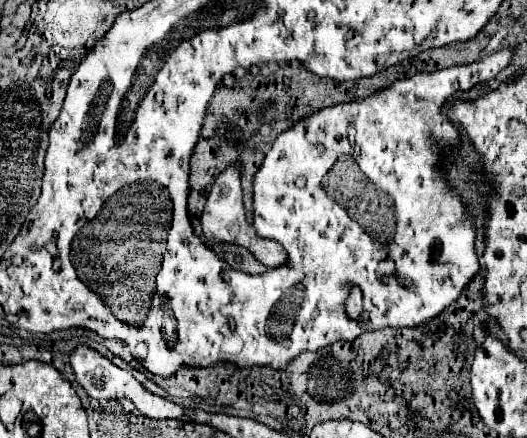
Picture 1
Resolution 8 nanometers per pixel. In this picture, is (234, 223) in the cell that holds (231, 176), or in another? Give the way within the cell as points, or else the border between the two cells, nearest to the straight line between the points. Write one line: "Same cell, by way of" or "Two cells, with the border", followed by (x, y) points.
Same cell, by way of (231, 200)

